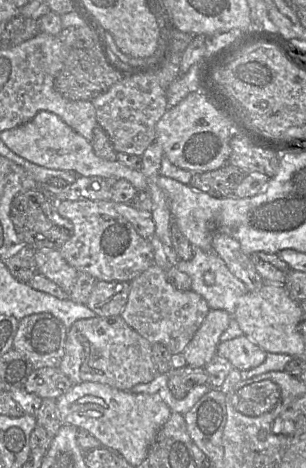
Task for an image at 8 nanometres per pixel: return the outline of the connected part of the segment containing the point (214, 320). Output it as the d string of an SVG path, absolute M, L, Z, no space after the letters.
M210 309L183 355L187 365L204 368L217 354L220 336L228 328L231 315L225 310Z

